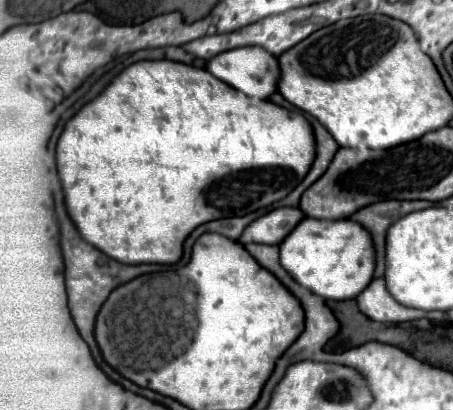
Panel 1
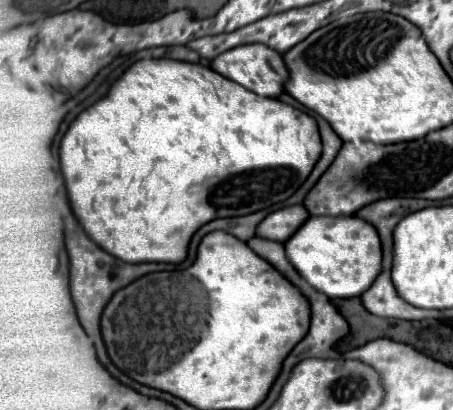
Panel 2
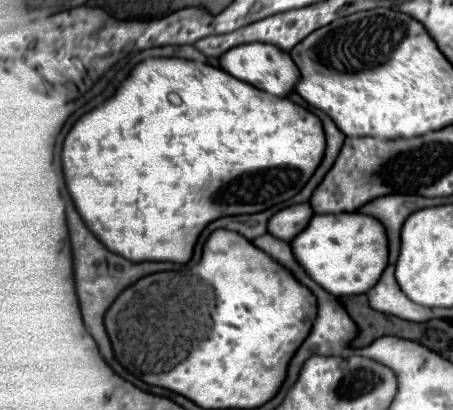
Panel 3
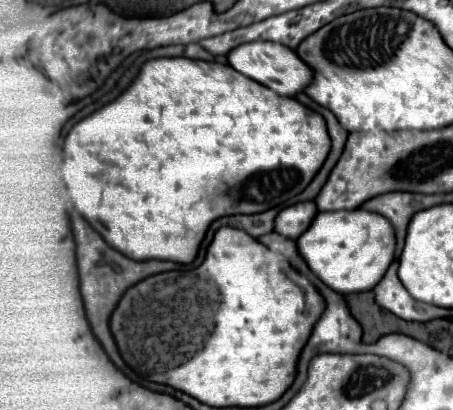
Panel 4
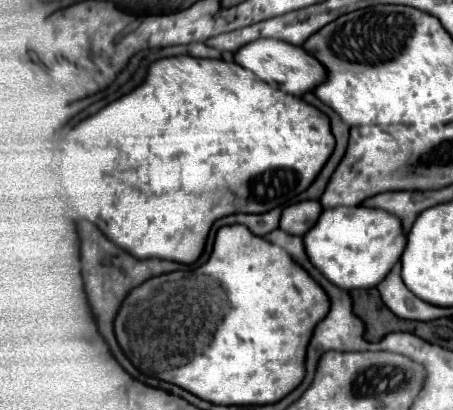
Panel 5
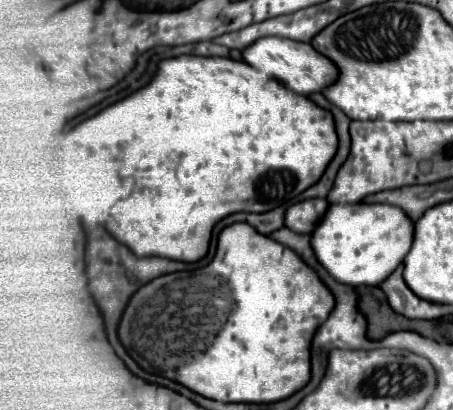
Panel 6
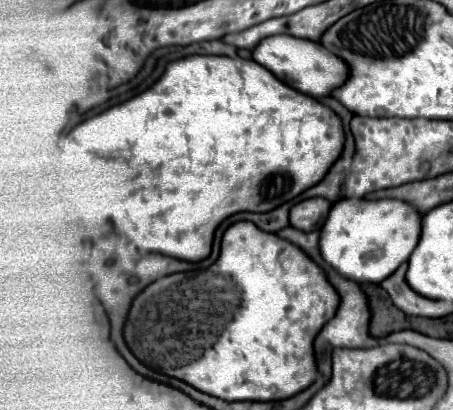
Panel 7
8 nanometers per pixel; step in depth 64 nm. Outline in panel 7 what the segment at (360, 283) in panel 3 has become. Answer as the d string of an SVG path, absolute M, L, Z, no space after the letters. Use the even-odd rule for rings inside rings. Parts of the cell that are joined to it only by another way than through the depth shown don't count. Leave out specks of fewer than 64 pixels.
M338 200L320 234L324 260L344 278L354 282L382 282L416 248L422 232L422 214L404 200Z

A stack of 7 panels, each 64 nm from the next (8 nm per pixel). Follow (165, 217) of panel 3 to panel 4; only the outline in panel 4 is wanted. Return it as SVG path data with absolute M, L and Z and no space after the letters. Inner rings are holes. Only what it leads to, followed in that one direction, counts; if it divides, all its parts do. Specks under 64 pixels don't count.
M186 56L178 58L156 58L148 60L138 78L132 82L132 86L120 94L114 102L102 106L94 114L86 116L74 128L68 132L64 140L64 160L62 160L62 178L68 188L70 200L80 212L88 224L116 250L126 254L132 260L172 260L178 264L190 264L200 248L200 242L206 236L208 226L222 216L232 216L232 214L258 214L266 212L270 208L282 206L296 198L316 176L316 172L322 168L328 152L330 152L330 136L326 130L326 120L300 104L296 98L280 96L272 92L270 88L264 88L262 84L256 84L256 80L236 72L228 64L220 62L204 62L204 60L190 60Z

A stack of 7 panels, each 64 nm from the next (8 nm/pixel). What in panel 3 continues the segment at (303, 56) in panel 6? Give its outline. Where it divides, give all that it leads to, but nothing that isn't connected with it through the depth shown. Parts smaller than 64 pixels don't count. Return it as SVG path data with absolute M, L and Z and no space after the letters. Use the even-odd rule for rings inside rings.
M242 44L232 50L228 50L224 56L220 56L220 66L230 72L232 76L266 90L274 96L288 96L294 92L296 80L300 80L300 72L296 72L296 64L292 64L292 56L288 52L280 52L278 48L272 48L272 44Z

